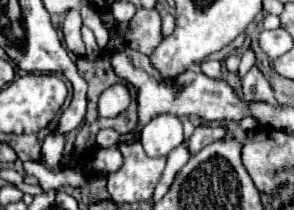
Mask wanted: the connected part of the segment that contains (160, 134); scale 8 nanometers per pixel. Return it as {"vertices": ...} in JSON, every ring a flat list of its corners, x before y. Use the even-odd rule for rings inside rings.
{"vertices":[[171,114,157,116,143,128,143,134,141,134,141,146,145,148,147,156,153,156,153,158,167,156,181,142,183,142,181,120]]}

